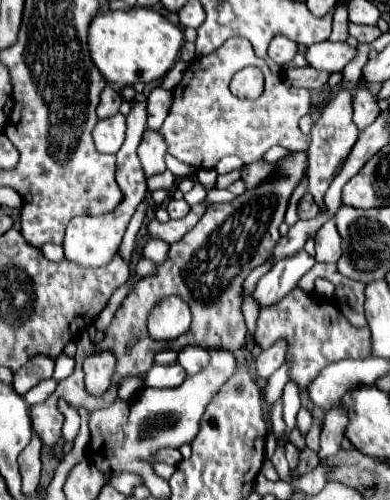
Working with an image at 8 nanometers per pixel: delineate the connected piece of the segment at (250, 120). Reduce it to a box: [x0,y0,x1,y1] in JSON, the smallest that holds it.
[160,37,308,168]

